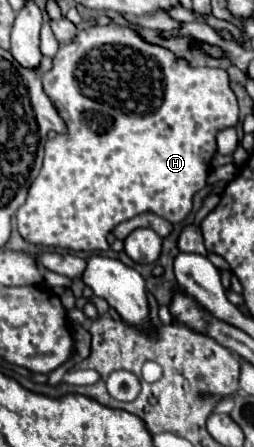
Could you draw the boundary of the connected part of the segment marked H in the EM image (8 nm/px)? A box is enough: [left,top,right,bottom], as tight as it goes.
[16,24,238,252]

